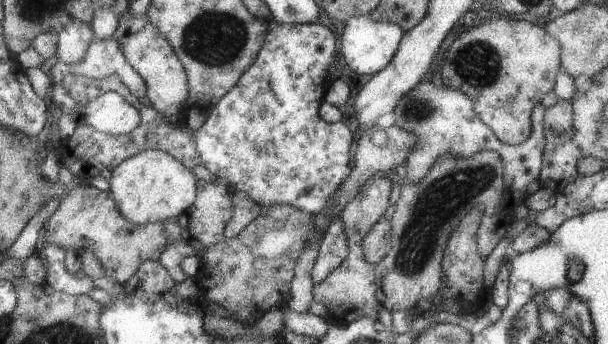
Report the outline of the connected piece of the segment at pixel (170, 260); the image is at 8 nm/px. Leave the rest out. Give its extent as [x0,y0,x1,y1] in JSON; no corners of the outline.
[158,237,201,284]

